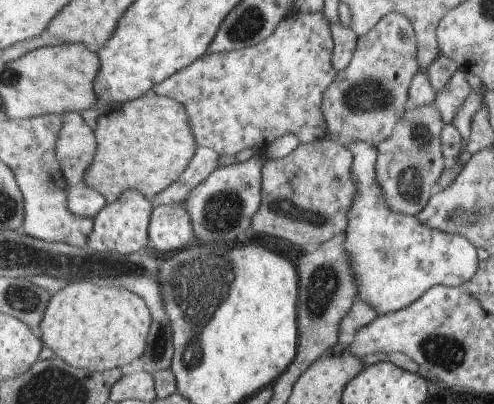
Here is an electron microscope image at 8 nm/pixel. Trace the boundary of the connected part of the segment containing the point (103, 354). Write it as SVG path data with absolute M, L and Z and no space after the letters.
M79 280L51 298L39 336L63 362L79 370L103 374L121 370L123 366L131 366L135 360L145 358L145 352L151 346L151 316L151 308L135 292Z

